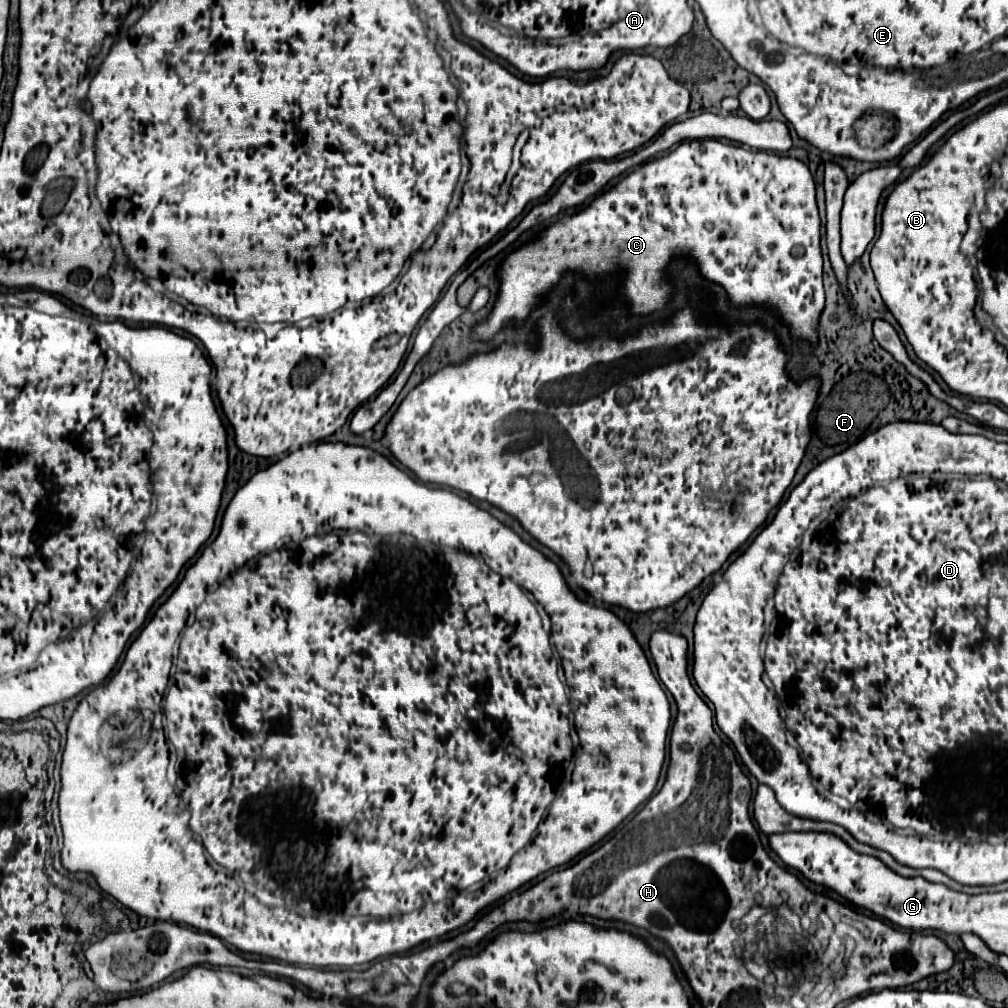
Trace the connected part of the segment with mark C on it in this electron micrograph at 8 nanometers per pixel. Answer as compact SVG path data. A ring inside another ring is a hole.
M691 140L663 158L639 166L627 174L613 190L601 194L583 212L549 226L539 238L527 242L503 262L501 294L485 324L475 328L475 340L489 340L507 320L525 320L537 296L559 282L565 270L583 270L593 278L603 278L617 268L625 270L623 294L631 302L633 314L651 314L663 308L671 286L663 270L671 256L693 256L701 274L721 284L733 304L765 304L789 324L791 334L817 340L817 320L825 304L821 282L821 224L815 204L815 184L809 168L795 158L773 152L751 152L719 140Z

